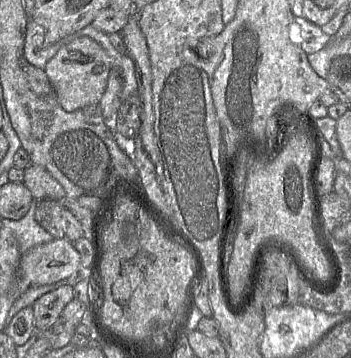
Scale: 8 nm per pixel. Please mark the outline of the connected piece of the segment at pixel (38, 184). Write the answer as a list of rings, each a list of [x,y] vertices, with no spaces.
[[[33,163],[24,169],[23,183],[35,200],[49,199],[62,202],[66,197],[62,185],[44,167]]]

